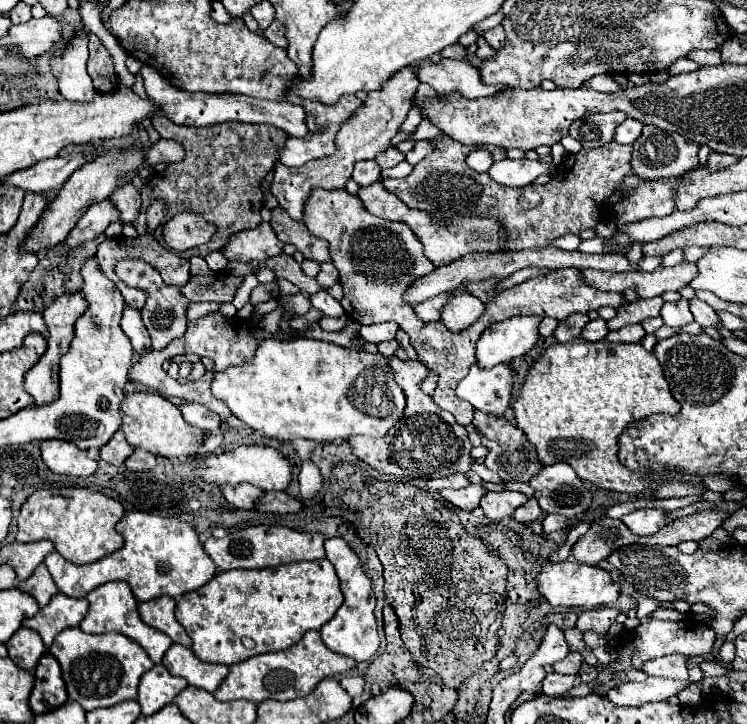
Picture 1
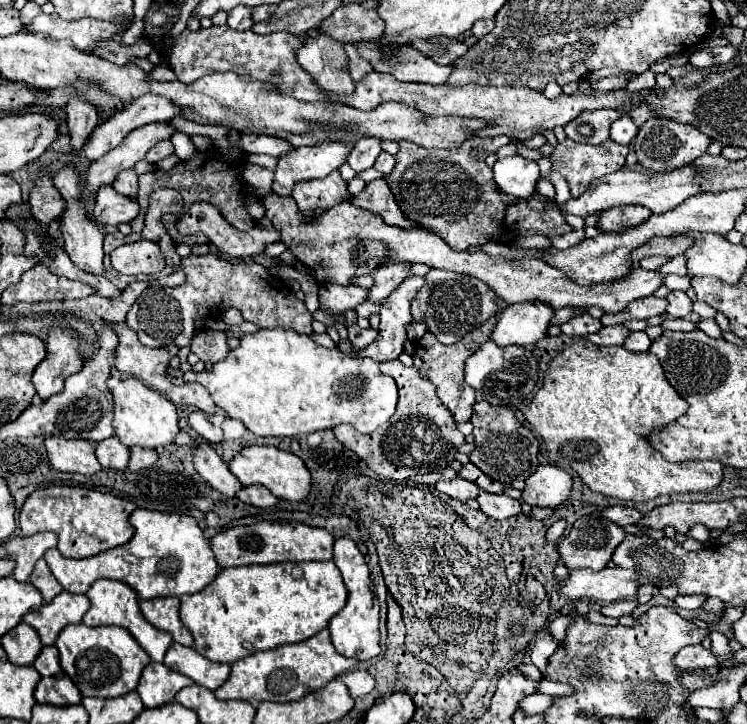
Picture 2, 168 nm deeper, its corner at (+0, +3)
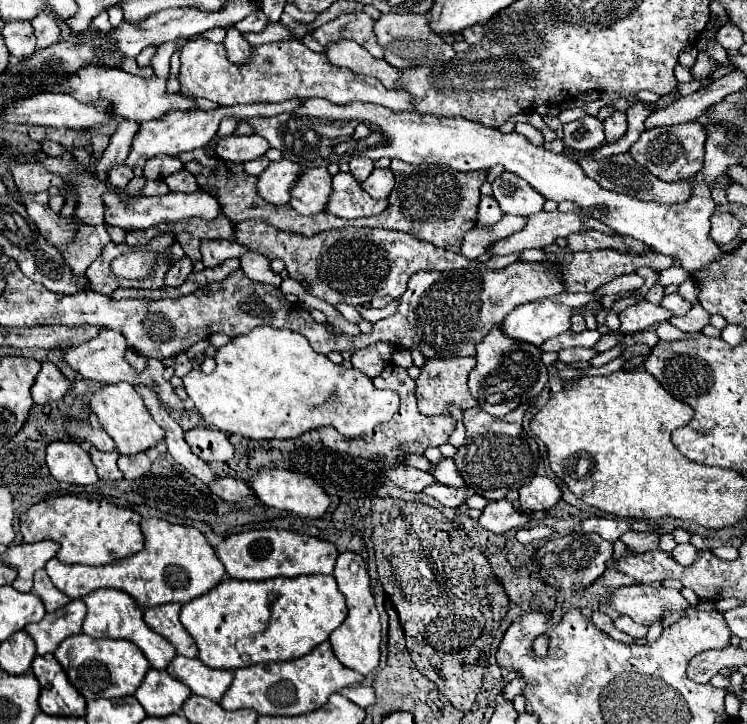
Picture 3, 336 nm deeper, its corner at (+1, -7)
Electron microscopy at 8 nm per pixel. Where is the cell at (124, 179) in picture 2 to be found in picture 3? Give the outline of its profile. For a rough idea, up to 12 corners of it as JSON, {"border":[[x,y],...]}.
{"border":[[132,168],[110,170],[108,182],[114,188],[126,188],[134,178]]}

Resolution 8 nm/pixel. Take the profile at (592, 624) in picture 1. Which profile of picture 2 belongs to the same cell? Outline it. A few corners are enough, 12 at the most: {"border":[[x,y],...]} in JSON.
{"border":[[637,600],[613,602],[601,608],[605,616],[621,618],[639,606]]}

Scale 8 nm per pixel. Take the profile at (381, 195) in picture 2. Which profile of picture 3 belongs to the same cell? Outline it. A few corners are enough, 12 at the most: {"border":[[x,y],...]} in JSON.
{"border":[[348,172],[332,180],[328,212],[346,220],[382,214],[386,198],[362,192]]}

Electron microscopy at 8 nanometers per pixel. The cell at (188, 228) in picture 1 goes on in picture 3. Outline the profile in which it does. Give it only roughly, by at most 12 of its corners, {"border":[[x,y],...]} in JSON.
{"border":[[202,240],[200,250],[206,268],[248,252],[228,240]]}

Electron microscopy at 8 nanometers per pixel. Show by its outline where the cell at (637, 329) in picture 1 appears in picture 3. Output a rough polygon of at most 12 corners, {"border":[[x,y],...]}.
{"border":[[566,348],[558,358],[566,364],[590,360],[598,354],[594,348]]}

